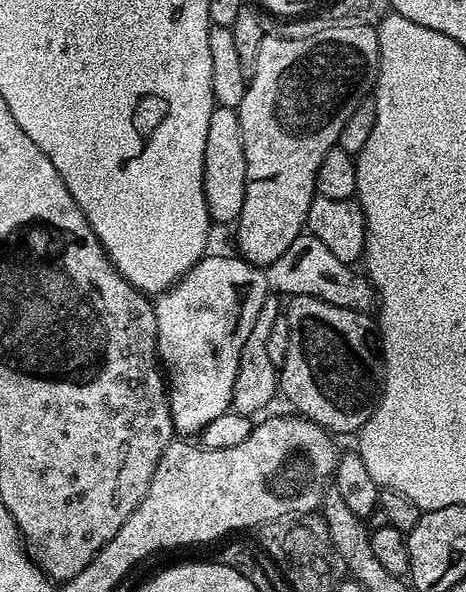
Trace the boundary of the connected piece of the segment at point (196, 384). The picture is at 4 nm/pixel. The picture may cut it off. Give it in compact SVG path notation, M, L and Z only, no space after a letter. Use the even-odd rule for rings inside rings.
M311 233L294 237L294 241L290 241L290 249L286 249L278 261L265 267L256 267L235 254L212 254L205 254L173 287L161 291L154 303L156 350L166 372L172 426L184 437L192 437L195 431L196 434L203 432L204 427L214 421L214 417L222 417L222 413L231 408L234 377L238 377L238 357L242 357L242 345L246 345L246 337L250 333L250 325L254 325L254 317L258 317L258 309L262 309L265 299L273 293L284 297L309 295L330 305L361 313L371 312L371 307L373 310L378 303L376 291L368 276L355 266L338 261L338 257L334 257L334 253L330 253L330 249L326 249L326 245L322 245L322 241L318 241L318 237Z

